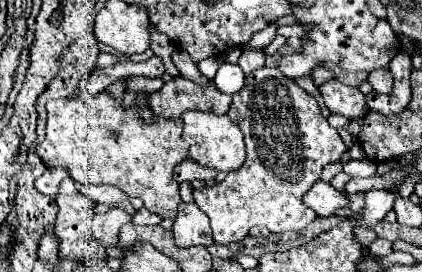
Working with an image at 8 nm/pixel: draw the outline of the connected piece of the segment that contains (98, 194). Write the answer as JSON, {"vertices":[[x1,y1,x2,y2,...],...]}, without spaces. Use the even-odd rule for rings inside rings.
{"vertices":[[79,185,81,191,91,197,95,203,103,203,103,205,119,205,121,201,129,201,131,197,125,195,121,189,117,187,109,187,109,185]]}

